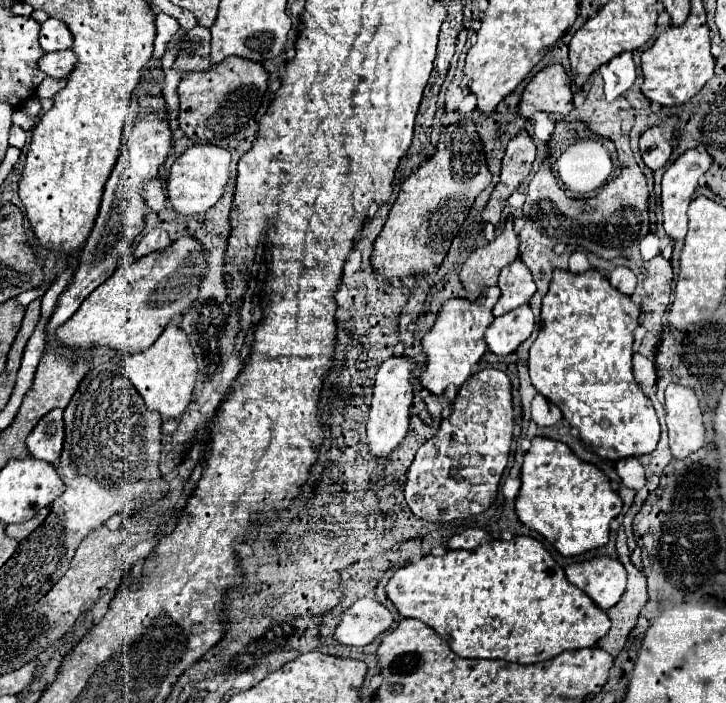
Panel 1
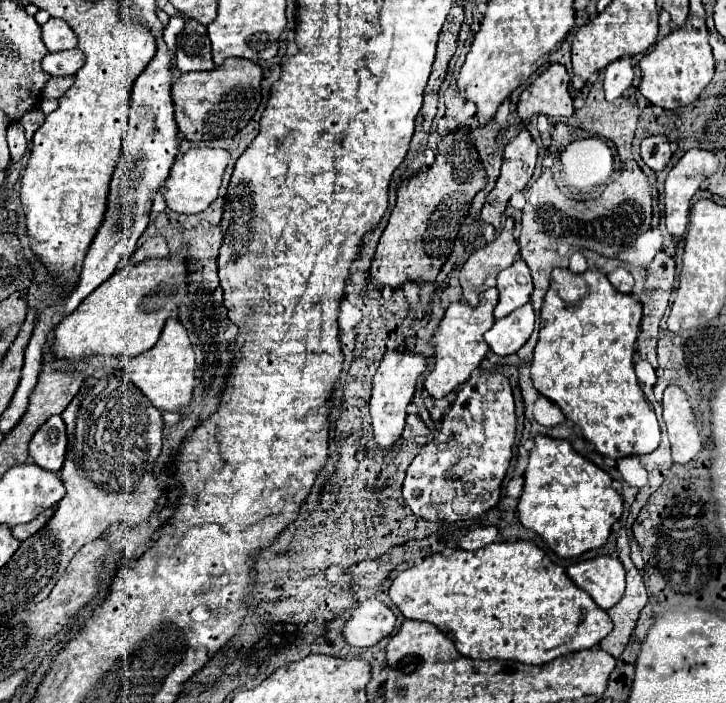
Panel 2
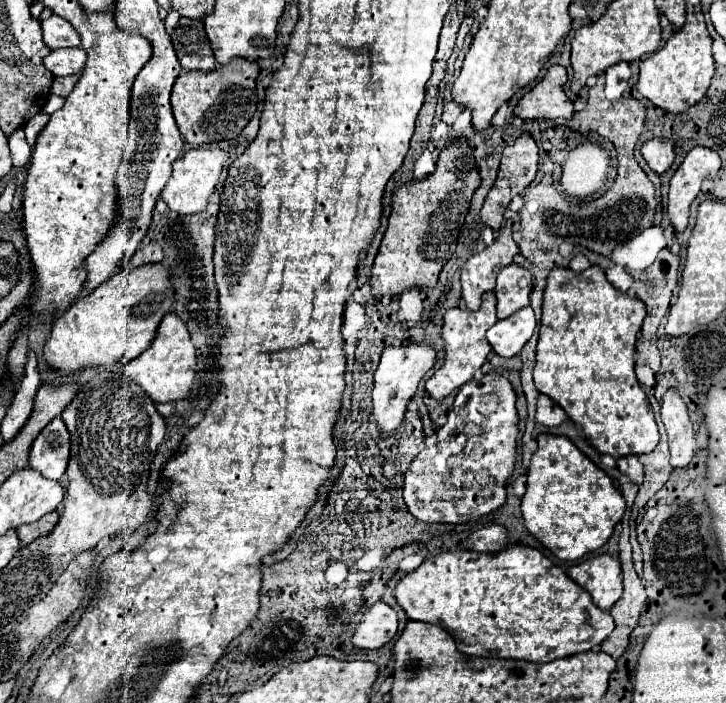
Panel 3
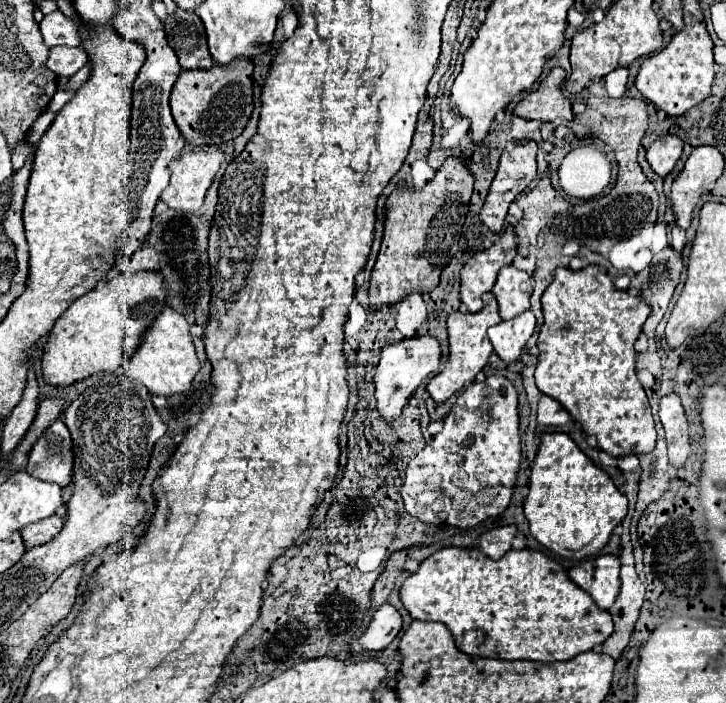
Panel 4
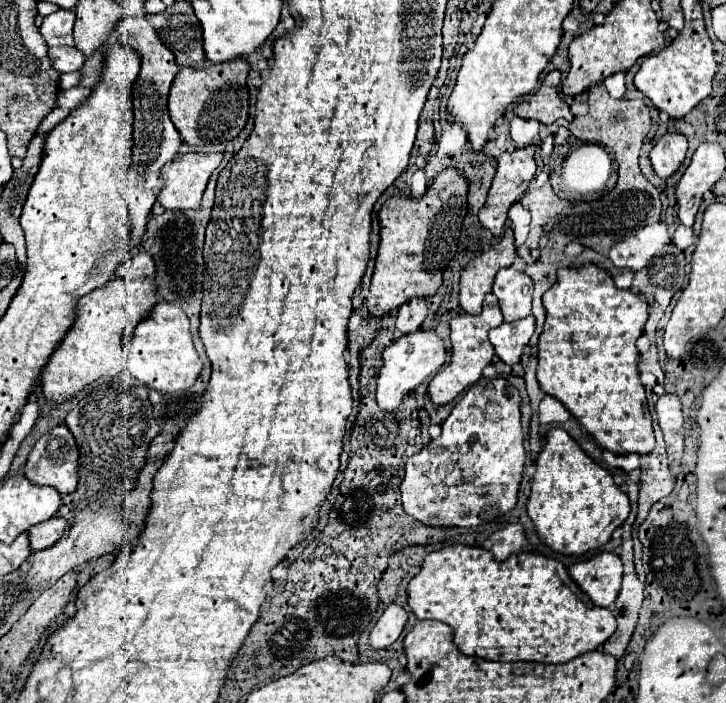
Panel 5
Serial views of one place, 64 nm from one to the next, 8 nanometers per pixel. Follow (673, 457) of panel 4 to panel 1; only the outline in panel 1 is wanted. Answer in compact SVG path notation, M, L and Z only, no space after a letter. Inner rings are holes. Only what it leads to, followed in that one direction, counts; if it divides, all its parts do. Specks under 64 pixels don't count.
M668 384L664 410L672 456L680 460L700 450L704 444L704 426L698 396L686 386Z

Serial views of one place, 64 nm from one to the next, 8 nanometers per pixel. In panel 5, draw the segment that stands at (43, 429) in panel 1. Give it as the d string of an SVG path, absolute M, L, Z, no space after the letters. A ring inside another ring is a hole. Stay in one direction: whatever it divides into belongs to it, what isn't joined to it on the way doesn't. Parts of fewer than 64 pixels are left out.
M62 424L52 428L48 434L44 434L32 448L28 462L24 466L24 476L38 486L52 486L60 494L70 494L78 486L78 464L80 464L80 454L78 454L78 444L72 436L72 432Z

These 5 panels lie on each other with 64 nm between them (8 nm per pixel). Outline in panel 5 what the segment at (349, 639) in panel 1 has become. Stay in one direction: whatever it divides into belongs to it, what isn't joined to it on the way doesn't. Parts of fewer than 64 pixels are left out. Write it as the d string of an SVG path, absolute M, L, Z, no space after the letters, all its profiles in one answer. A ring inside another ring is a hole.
M390 604L384 610L384 614L380 616L380 620L376 622L376 626L370 634L370 644L374 648L392 646L398 640L398 636L402 634L406 622L408 622L408 612L398 604Z

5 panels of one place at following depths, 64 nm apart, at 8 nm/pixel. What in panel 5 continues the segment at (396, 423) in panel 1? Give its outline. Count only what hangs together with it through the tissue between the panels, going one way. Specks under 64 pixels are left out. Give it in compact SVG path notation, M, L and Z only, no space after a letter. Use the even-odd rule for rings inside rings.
M420 328L396 340L392 346L384 350L382 356L384 356L384 366L378 374L376 400L382 410L396 410L406 394L410 394L418 384L422 384L422 380L440 370L440 366L446 362L446 348L442 338L434 330Z

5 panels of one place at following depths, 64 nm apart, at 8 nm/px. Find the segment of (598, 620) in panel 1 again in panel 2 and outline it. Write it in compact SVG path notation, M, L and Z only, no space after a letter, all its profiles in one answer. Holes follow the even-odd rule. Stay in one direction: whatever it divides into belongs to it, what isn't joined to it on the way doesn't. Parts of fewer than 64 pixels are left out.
M528 540L496 542L476 552L456 550L450 556L428 556L418 566L396 576L390 586L390 598L406 618L430 622L442 630L454 640L456 650L466 658L546 664L558 656L596 646L612 630L608 612L598 608L584 590L570 582L564 568L554 564L536 544Z

